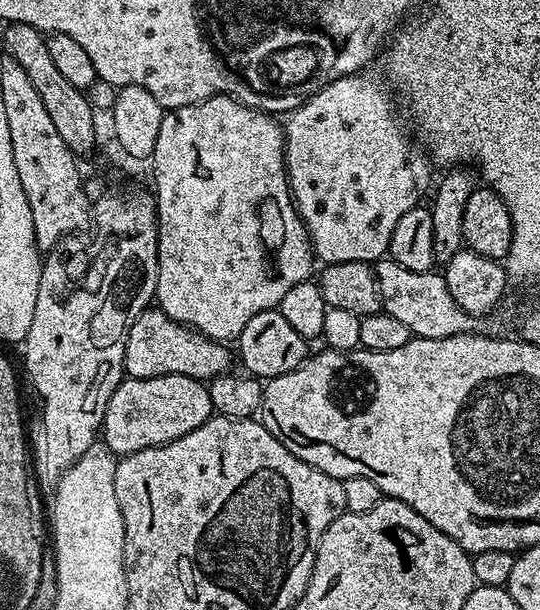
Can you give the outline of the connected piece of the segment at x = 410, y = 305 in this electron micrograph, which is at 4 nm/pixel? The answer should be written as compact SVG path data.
M383 258L373 265L374 277L380 290L382 299L382 311L392 314L399 322L408 326L411 337L414 338L448 338L449 336L461 336L475 331L475 317L466 315L452 294L448 294L445 275L437 271L417 272L416 270L404 270L394 260Z

